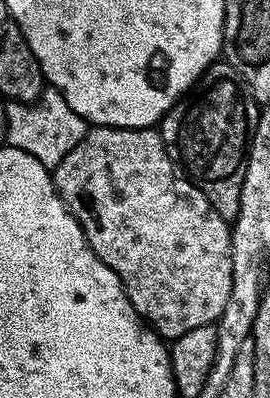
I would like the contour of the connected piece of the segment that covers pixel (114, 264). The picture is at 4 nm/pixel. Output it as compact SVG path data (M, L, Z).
M91 126L85 137L62 161L53 168L54 188L64 201L67 209L74 214L80 229L84 229L84 237L88 237L88 245L100 257L104 265L108 265L120 277L132 305L139 315L162 336L163 340L173 341L184 337L191 329L200 329L200 325L217 324L224 313L224 305L228 305L228 293L232 293L232 241L230 240L231 224L204 197L204 193L180 170L177 163L170 158L162 143L162 136L154 127L96 127Z

